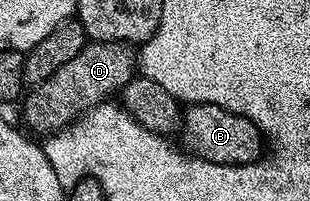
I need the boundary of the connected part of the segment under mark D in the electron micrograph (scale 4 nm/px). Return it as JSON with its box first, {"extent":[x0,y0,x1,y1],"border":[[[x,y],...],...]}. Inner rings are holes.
{"extent":[23,40,139,134],"border":[[[102,40],[86,43],[85,48],[79,50],[79,54],[75,54],[75,58],[71,58],[71,62],[66,62],[64,66],[59,66],[59,70],[55,70],[55,74],[51,74],[51,78],[47,78],[42,84],[36,85],[24,97],[23,124],[24,120],[26,124],[24,124],[24,127],[30,133],[52,134],[60,132],[61,129],[68,128],[80,116],[91,111],[96,104],[104,104],[110,98],[116,97],[121,89],[127,87],[135,79],[138,72],[139,56],[130,45],[123,42],[103,42]]]}

